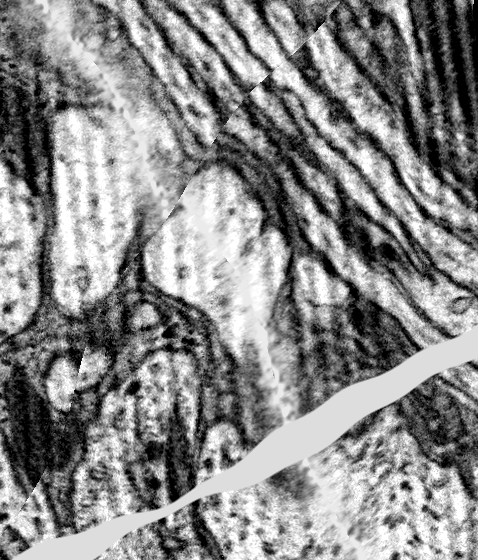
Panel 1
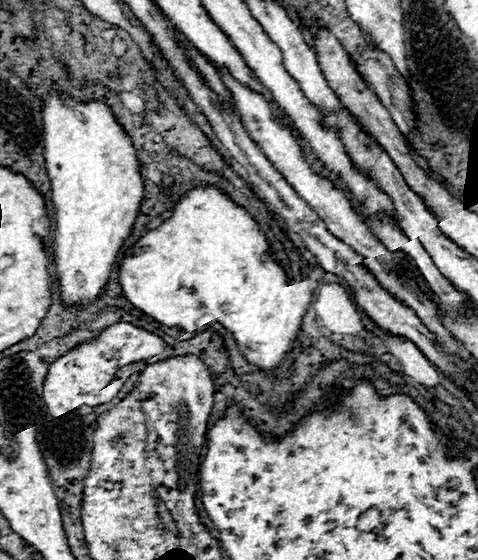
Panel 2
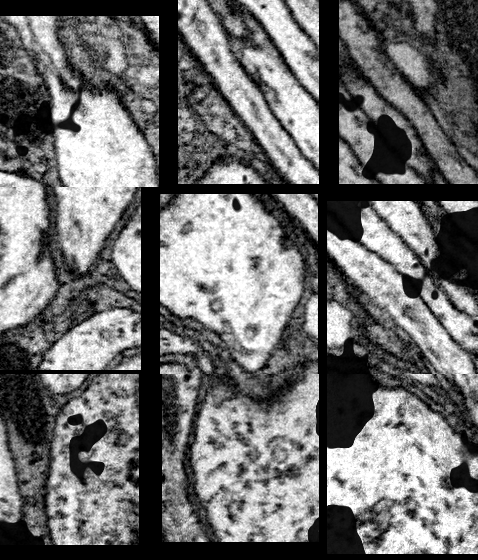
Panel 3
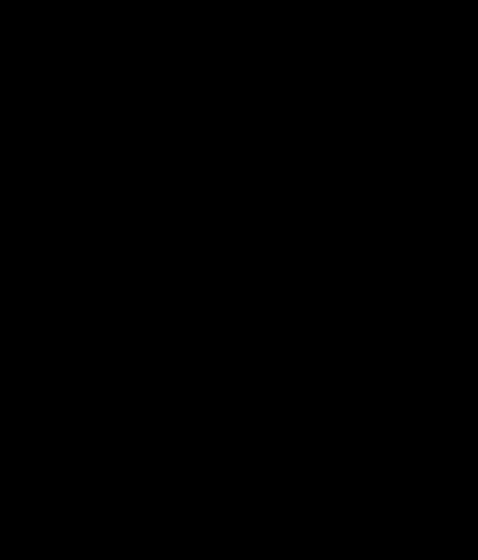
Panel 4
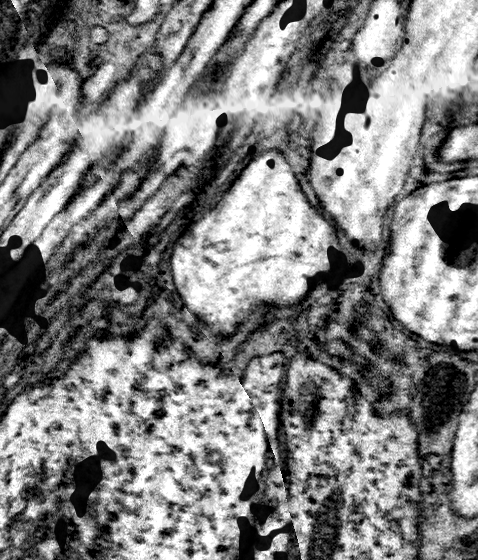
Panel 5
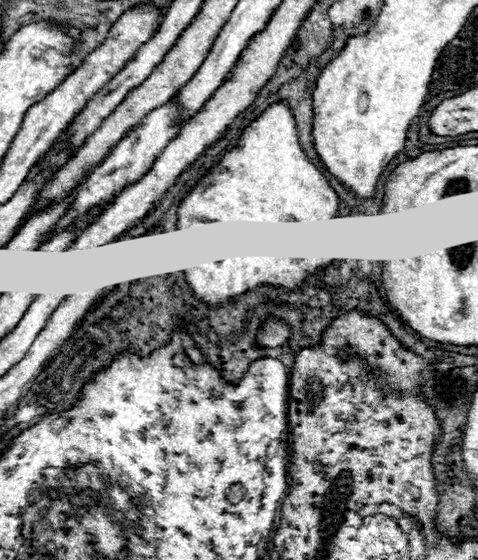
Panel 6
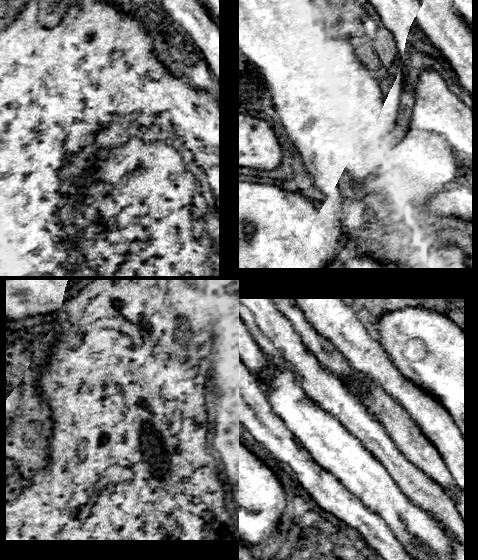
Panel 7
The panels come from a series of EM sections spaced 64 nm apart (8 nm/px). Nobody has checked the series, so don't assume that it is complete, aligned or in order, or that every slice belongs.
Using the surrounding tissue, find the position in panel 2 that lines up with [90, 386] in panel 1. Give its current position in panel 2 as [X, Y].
[103, 400]

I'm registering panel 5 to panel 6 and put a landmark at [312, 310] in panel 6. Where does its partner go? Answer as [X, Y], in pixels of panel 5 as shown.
[306, 306]

